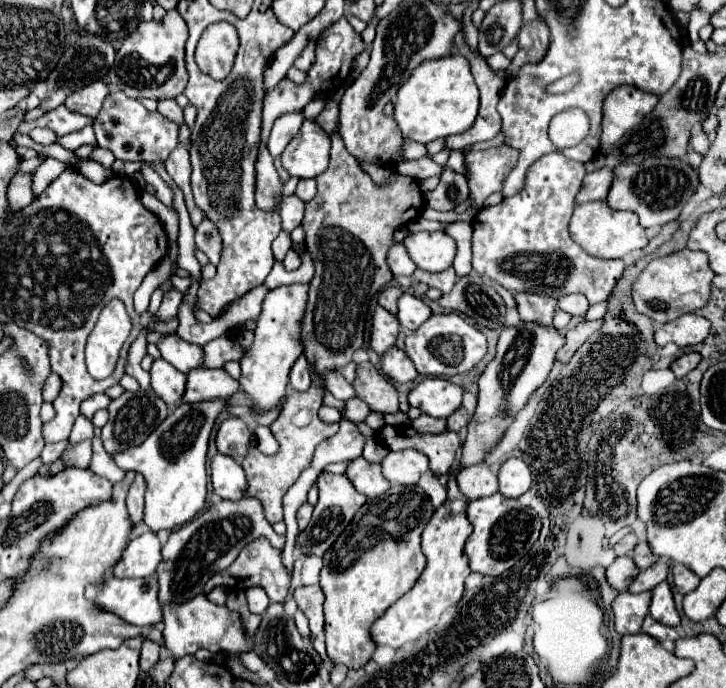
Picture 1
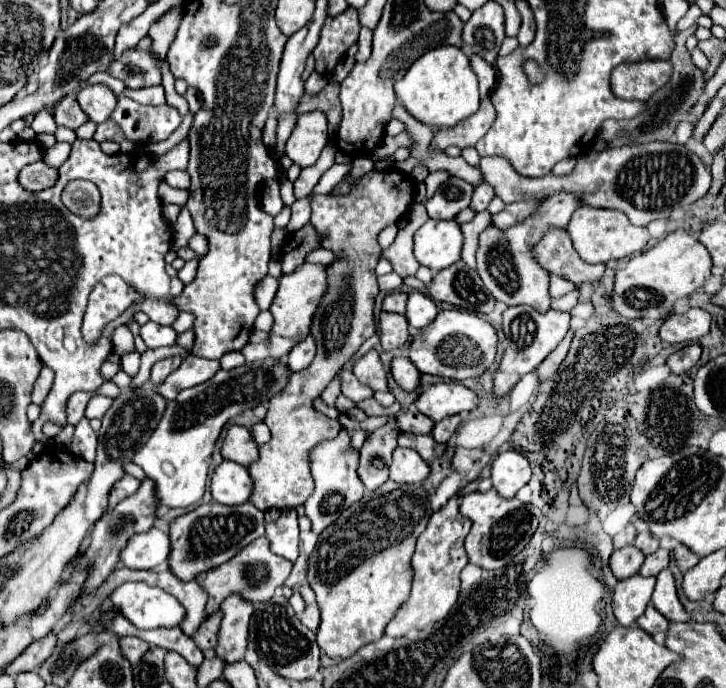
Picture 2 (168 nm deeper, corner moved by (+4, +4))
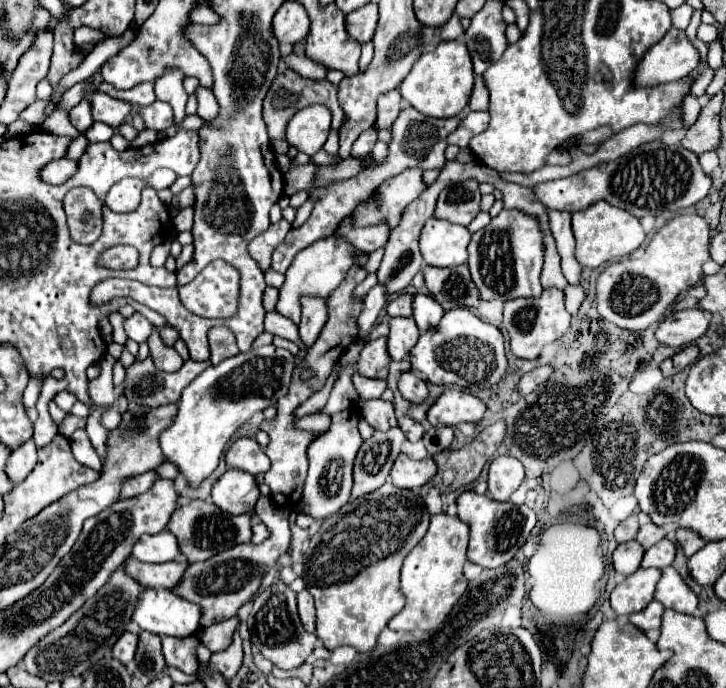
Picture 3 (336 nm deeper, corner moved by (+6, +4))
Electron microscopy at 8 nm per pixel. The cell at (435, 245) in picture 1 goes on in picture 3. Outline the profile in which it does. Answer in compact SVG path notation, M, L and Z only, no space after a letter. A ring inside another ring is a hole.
M430 218L422 228L420 236L422 258L426 264L442 268L464 264L468 260L466 248L470 244L470 238L472 234L468 232L468 228L446 220Z

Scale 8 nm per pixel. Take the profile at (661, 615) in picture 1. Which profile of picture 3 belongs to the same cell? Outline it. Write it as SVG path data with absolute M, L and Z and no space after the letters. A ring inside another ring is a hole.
M672 566L662 570L662 578L656 586L654 598L666 608L672 608L682 614L694 614L698 608L698 596L686 586L686 582Z

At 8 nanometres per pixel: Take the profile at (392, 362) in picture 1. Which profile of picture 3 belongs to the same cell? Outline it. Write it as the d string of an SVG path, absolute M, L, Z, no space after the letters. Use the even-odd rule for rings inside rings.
M404 372L400 376L398 388L402 392L402 396L412 402L412 404L422 404L428 398L428 386L422 378L418 378L414 372Z

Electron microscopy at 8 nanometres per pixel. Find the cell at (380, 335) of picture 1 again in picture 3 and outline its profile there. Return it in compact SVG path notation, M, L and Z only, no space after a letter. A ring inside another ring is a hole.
M390 318L390 334L388 334L388 352L392 360L400 362L408 356L412 346L418 342L420 332L412 318Z

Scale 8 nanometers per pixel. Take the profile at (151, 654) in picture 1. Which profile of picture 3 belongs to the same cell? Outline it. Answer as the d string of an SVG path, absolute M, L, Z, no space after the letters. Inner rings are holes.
M126 632L126 634L122 634L122 638L118 638L118 642L114 644L112 656L114 656L116 660L120 660L122 664L128 664L128 662L134 660L136 644L138 644L138 636L132 634L132 632Z

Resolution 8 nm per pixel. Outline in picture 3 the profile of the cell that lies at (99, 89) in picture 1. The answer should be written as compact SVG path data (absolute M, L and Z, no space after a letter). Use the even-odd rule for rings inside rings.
M94 94L92 96L92 110L94 110L94 118L98 122L104 122L104 124L112 126L114 130L118 130L128 120L132 106L122 100L110 98L106 94Z

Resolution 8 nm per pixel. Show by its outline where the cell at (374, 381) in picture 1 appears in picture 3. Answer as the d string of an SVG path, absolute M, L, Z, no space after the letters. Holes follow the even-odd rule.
M376 338L364 344L356 370L366 378L386 378L388 364L390 364L390 354L386 346L386 338Z

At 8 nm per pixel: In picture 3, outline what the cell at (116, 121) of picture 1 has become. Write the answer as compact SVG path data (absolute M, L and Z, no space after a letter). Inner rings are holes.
M156 100L154 104L150 104L150 106L146 106L146 108L140 108L140 112L142 112L142 118L144 118L144 122L146 122L146 128L164 132L164 130L168 130L168 128L174 124L172 106L166 104L166 102Z

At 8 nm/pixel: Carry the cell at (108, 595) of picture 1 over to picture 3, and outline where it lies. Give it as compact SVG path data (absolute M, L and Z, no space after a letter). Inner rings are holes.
M146 590L132 620L152 634L184 638L202 628L200 618L202 614L198 604L178 598L170 590Z

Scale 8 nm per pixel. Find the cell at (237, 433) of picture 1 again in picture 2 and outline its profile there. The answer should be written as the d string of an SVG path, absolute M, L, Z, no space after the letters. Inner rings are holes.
M238 424L228 426L224 442L222 442L222 456L226 460L248 466L248 462L256 460L256 450L258 450L258 444L254 442L248 428Z

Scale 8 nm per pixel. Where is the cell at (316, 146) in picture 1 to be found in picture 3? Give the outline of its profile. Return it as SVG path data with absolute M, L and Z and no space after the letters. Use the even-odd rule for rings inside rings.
M308 106L292 116L286 130L288 144L296 146L300 152L312 156L316 154L330 132L330 110L326 106Z

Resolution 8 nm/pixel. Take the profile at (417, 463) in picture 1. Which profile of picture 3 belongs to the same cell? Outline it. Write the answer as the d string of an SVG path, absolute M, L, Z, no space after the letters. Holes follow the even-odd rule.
M400 454L392 466L390 478L396 488L420 488L430 482L436 474L438 466L432 458L426 460L410 460L406 454Z

